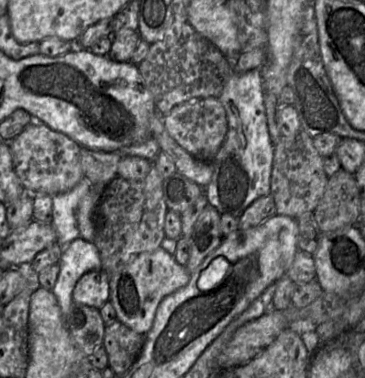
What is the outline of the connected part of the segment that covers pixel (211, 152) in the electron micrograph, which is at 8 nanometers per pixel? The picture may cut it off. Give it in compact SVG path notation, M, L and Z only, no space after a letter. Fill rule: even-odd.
M217 97L192 99L176 106L164 116L168 134L194 158L212 162L220 150L228 131L225 109Z

